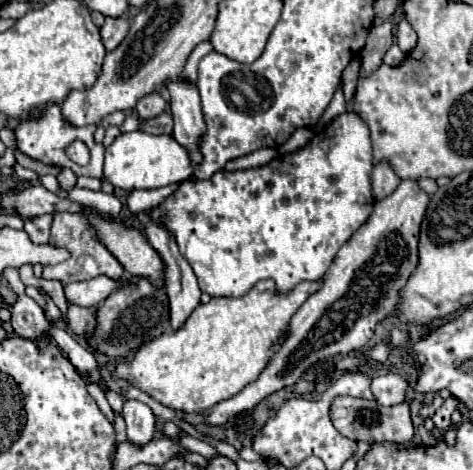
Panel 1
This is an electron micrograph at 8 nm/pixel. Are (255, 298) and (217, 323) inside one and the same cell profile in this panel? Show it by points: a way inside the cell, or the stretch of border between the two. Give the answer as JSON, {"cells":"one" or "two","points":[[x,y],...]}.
{"cells":"one","points":[[238,316]]}

